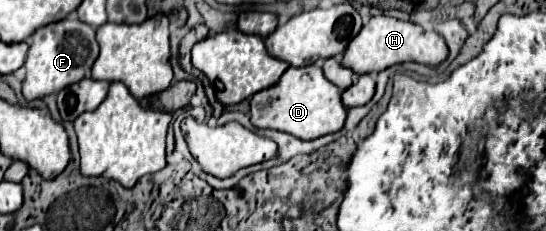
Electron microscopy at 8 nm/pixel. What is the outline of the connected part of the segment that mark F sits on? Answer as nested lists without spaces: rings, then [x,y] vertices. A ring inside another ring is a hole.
[[[66,18],[54,24],[48,24],[44,28],[38,28],[32,36],[32,46],[26,56],[26,78],[22,86],[22,94],[26,100],[44,98],[48,94],[60,92],[62,88],[82,80],[90,74],[92,64],[98,58],[98,40],[92,26]]]

